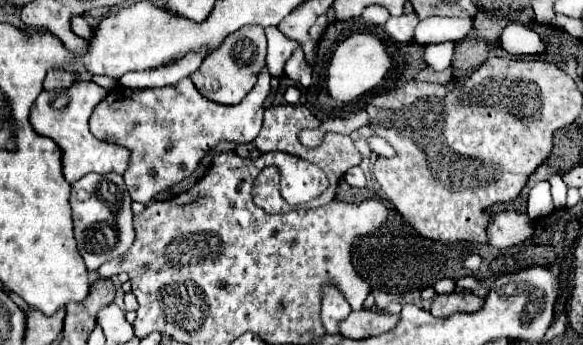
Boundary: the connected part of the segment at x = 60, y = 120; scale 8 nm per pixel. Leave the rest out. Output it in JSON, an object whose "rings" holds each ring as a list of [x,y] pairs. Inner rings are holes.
{"rings":[[[76,82],[64,90],[42,90],[30,110],[30,124],[40,136],[52,138],[62,150],[62,174],[66,182],[76,182],[90,172],[124,174],[130,152],[118,144],[108,144],[92,136],[88,118],[108,92],[94,82]]]}

